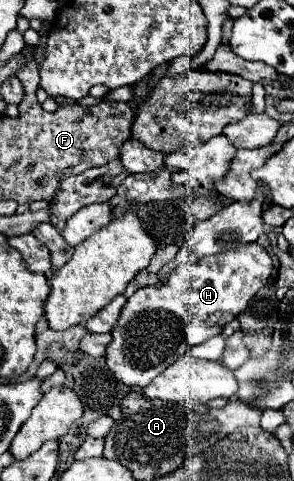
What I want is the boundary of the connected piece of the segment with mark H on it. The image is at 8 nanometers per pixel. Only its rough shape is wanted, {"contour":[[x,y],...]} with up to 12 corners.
{"contour":[[258,242],[128,298],[106,350],[148,386],[268,282]]}

